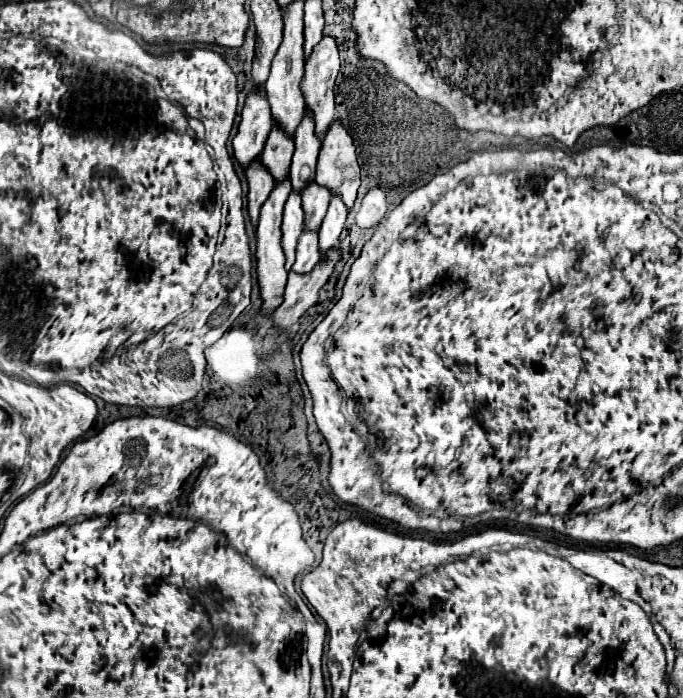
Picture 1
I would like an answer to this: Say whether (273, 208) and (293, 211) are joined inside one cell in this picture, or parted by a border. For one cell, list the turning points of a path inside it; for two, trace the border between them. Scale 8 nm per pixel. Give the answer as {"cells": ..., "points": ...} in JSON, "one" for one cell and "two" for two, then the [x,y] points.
{"cells":"two","points":[[288,271],[285,268],[285,253],[283,252],[283,247],[281,246],[281,224],[284,207],[287,198],[290,196],[290,193],[292,191]]}

